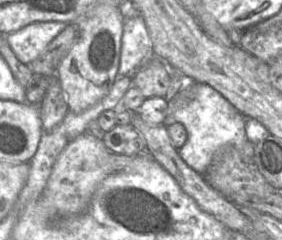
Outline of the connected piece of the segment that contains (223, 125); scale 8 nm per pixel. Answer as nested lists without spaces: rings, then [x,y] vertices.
[[[194,82],[181,108],[173,114],[174,123],[180,123],[187,131],[185,144],[178,149],[179,156],[196,172],[204,174],[214,153],[225,145],[242,144],[246,119],[215,89],[204,83]]]

